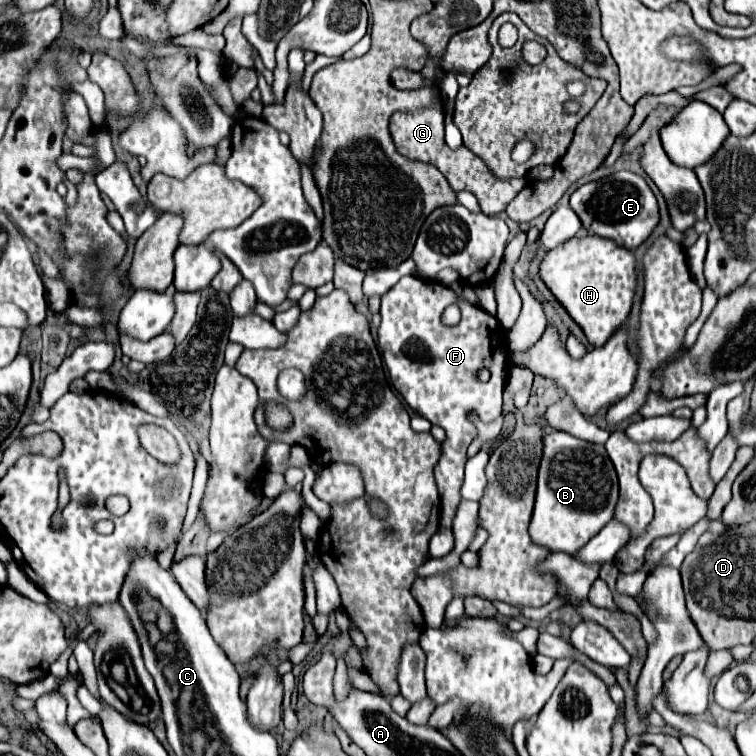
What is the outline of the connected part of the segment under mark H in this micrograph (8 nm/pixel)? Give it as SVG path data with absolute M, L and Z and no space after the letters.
M596 235L572 237L546 253L540 275L556 299L566 307L570 317L582 327L588 341L596 347L606 343L632 309L638 277L636 257L630 249L612 243L612 239Z

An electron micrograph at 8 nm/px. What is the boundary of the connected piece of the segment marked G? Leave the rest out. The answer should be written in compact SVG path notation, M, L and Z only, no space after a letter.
M436 105L434 109L412 111L412 113L394 113L390 119L390 133L392 133L394 143L402 155L406 155L408 159L418 159L418 161L436 165L442 171L442 175L448 179L448 183L454 191L460 191L460 189L472 191L476 195L480 207L482 207L482 213L486 213L486 215L502 213L506 209L506 205L528 183L526 177L522 177L522 179L498 179L488 169L488 165L466 147L460 147L456 151L448 149L448 145L444 143L444 111L442 111L442 105Z

